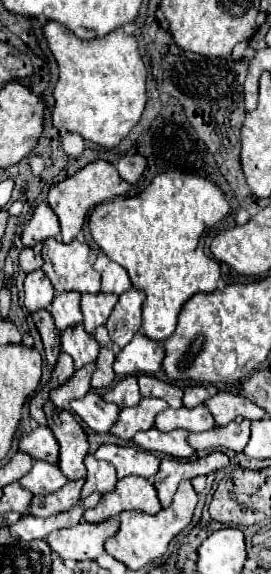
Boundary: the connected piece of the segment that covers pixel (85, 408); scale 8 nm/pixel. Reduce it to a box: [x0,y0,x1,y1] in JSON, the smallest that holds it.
[70,393,120,433]

